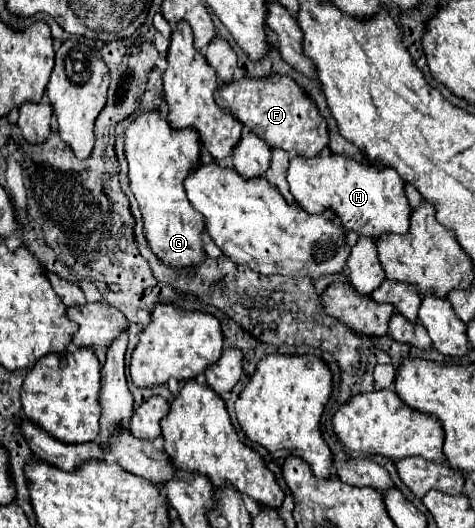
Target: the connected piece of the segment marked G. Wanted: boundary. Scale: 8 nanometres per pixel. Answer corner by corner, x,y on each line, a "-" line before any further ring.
161,109
141,113
125,129
125,157
129,161
129,185
139,203
145,235
155,255
171,265
185,267
199,263
205,255
201,231
205,227
203,215
191,207
185,195
183,179
199,165
201,139
195,129
173,129
167,119
161,117

